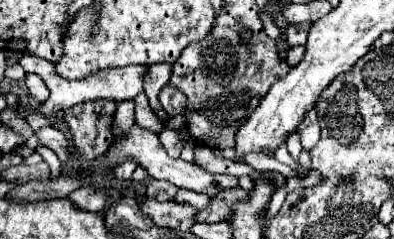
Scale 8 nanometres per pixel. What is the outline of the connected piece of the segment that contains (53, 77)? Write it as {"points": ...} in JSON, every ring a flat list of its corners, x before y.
{"points":[[23,54,21,66,25,68,25,72,33,72,33,74,45,78,45,84,49,86,49,92,51,92,49,98,43,104,39,104,37,108,29,110,29,112,43,114,43,116,51,116,55,112,73,108,81,102,99,100,99,98,109,98,109,100,115,100,115,102,133,100,143,90,143,74,147,72,147,66,123,66,123,68,103,68,103,70,99,70,99,72,87,76,87,78,81,78,81,80,67,80,67,78,57,74,53,62,43,60,39,56,31,56,31,54]]}

